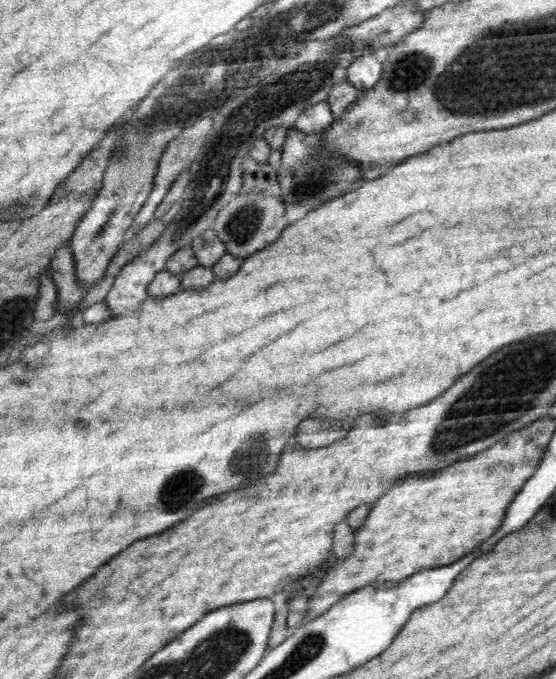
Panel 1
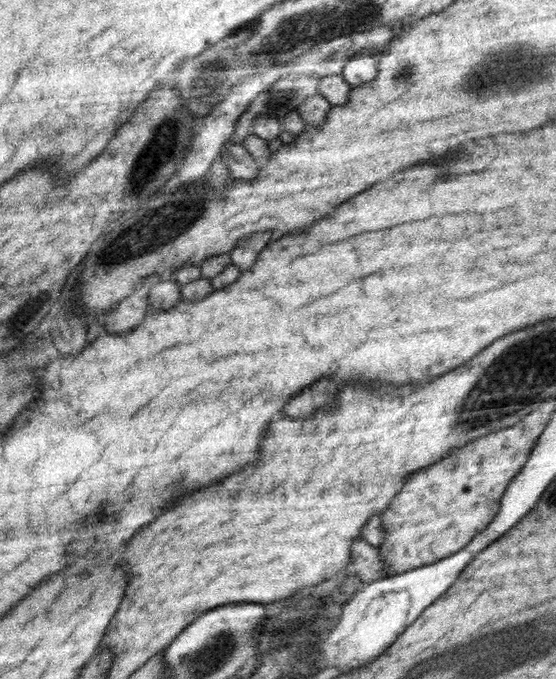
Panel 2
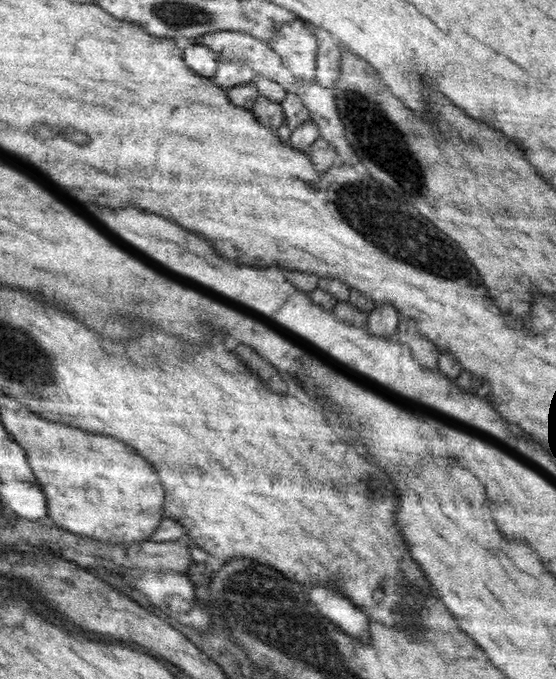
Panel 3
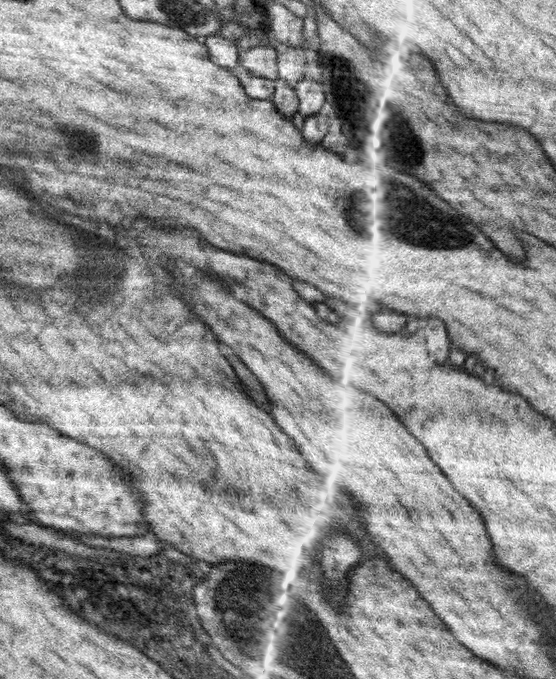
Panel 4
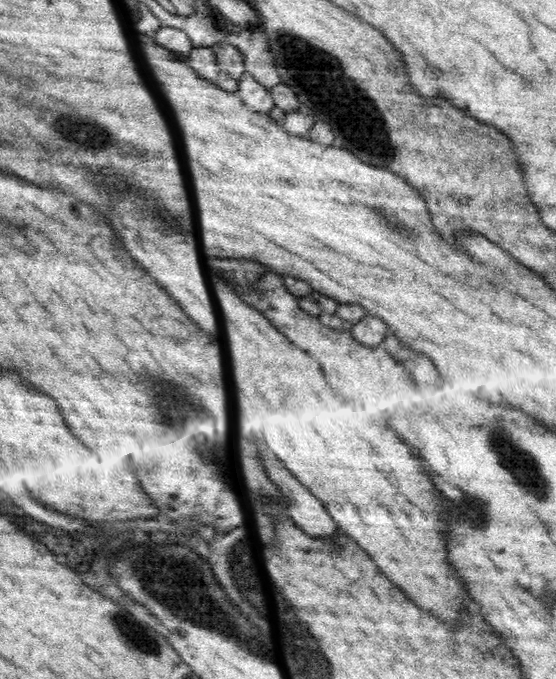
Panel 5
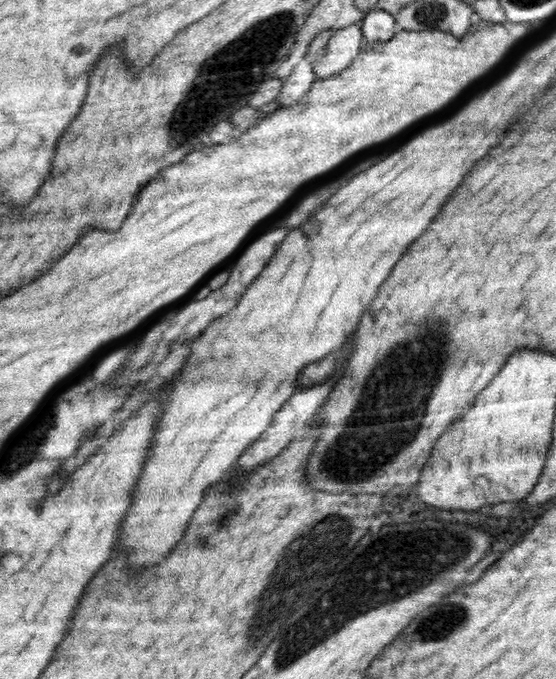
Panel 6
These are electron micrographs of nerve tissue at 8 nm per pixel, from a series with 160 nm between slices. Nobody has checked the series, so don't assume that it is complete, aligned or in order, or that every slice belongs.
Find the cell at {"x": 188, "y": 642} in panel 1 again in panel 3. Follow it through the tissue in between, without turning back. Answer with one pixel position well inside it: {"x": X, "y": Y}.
{"x": 342, "y": 613}

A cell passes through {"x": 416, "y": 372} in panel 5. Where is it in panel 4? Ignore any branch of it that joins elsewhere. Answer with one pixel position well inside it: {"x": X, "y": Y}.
{"x": 438, "y": 344}

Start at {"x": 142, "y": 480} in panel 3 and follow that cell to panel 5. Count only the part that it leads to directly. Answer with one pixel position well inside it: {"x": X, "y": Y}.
{"x": 33, "y": 453}

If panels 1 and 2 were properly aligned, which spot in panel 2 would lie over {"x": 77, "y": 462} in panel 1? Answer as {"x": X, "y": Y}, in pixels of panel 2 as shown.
{"x": 79, "y": 464}

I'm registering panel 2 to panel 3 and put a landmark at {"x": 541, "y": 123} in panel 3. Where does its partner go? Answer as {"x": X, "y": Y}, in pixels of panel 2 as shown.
{"x": 10, "y": 110}

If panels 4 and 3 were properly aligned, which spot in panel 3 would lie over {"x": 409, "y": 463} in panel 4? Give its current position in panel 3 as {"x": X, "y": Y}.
{"x": 419, "y": 444}

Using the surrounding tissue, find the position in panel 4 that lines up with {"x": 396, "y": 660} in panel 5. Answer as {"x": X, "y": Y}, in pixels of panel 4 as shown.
{"x": 406, "y": 662}

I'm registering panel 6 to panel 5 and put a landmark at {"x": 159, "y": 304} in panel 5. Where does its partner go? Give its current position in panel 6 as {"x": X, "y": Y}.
{"x": 384, "y": 292}

